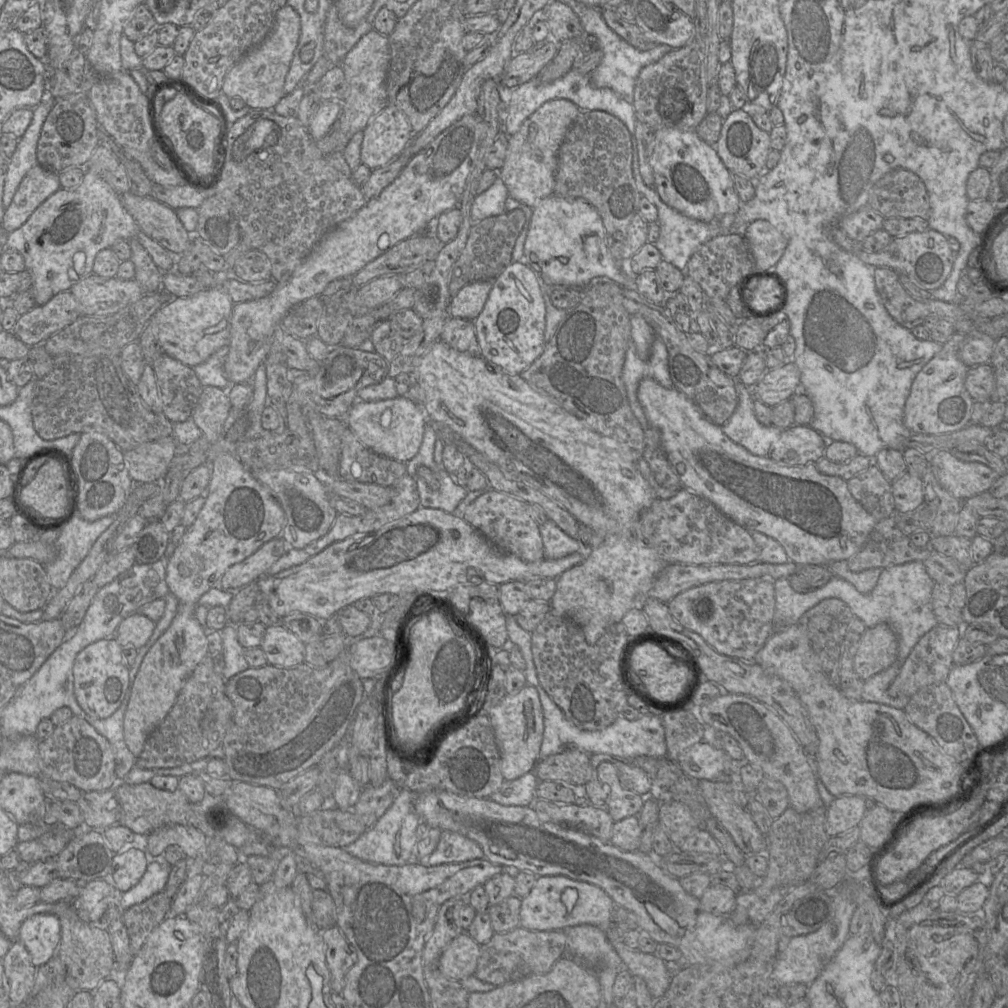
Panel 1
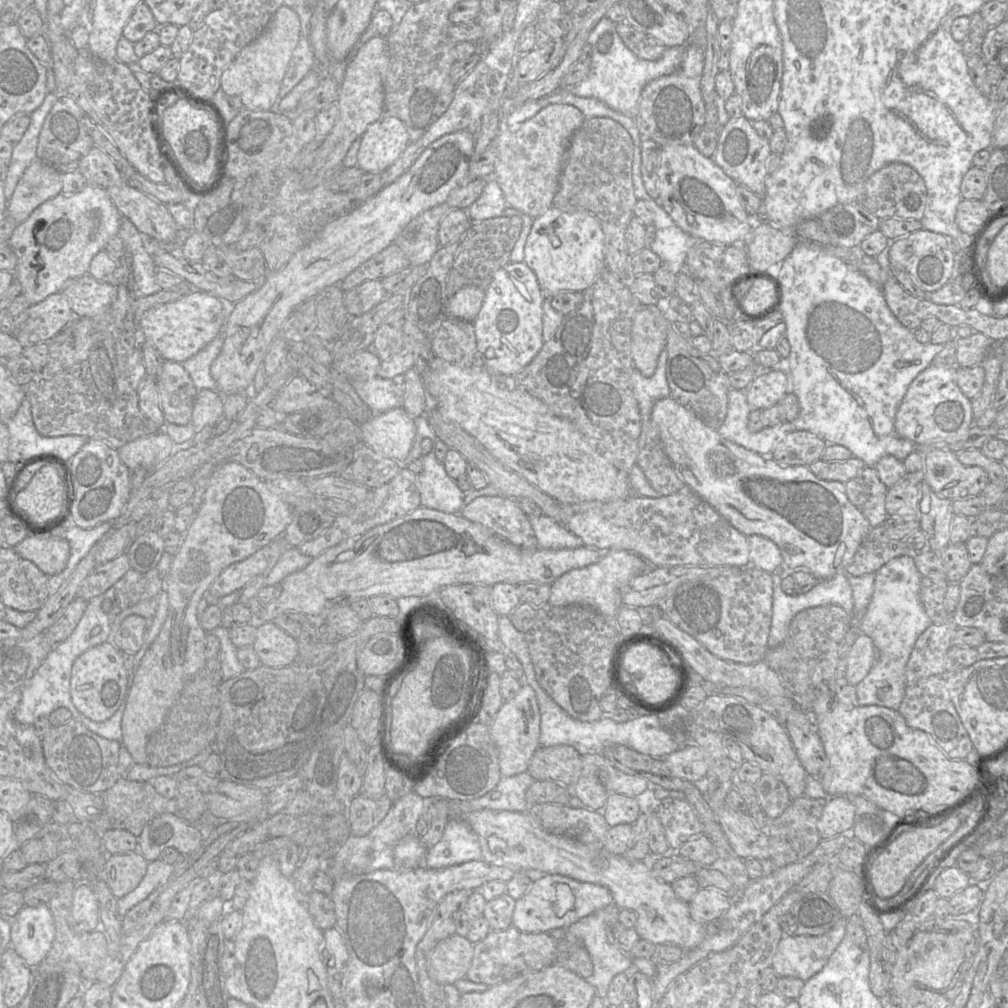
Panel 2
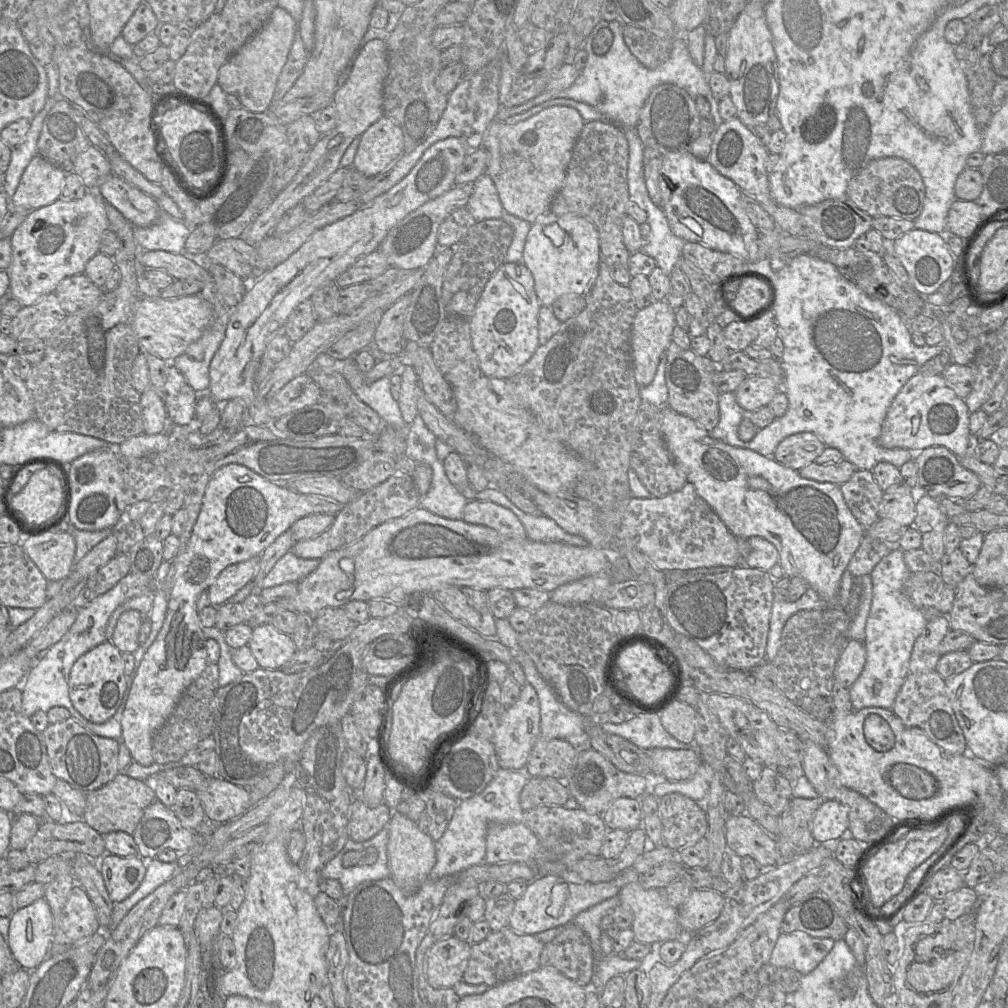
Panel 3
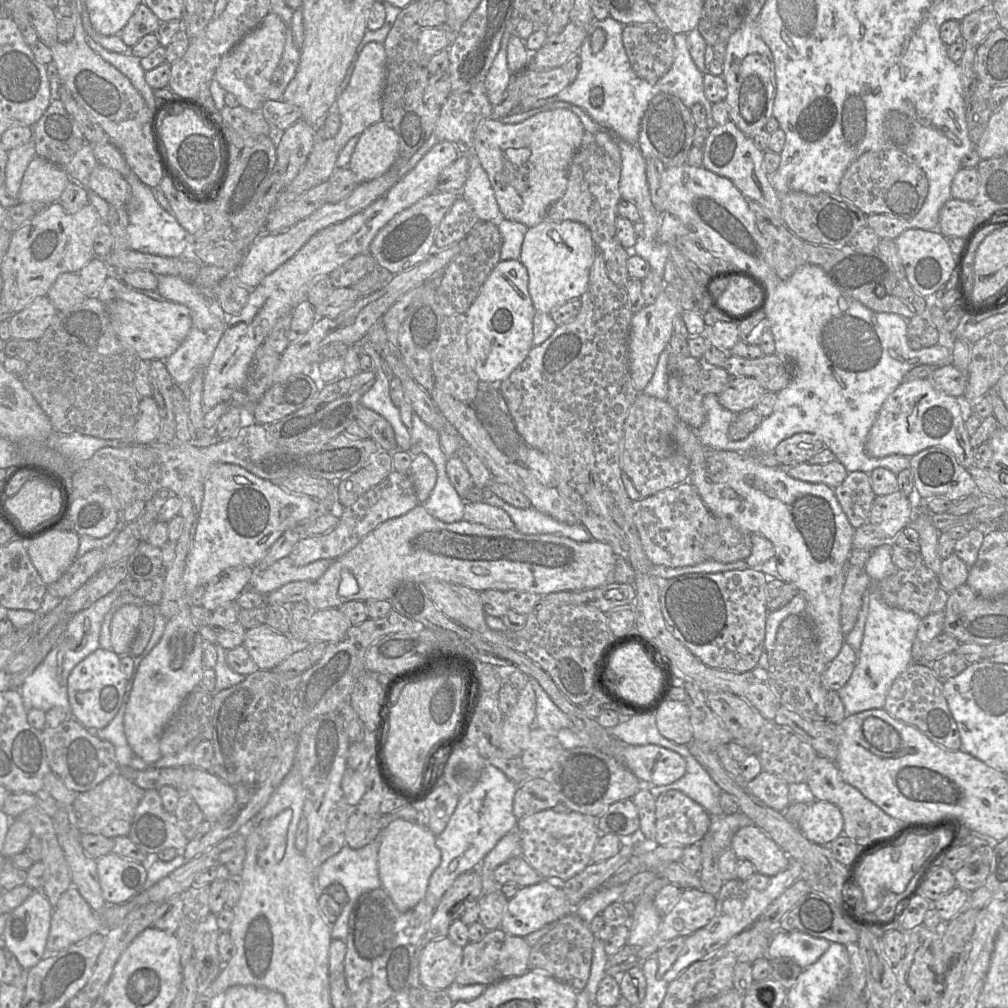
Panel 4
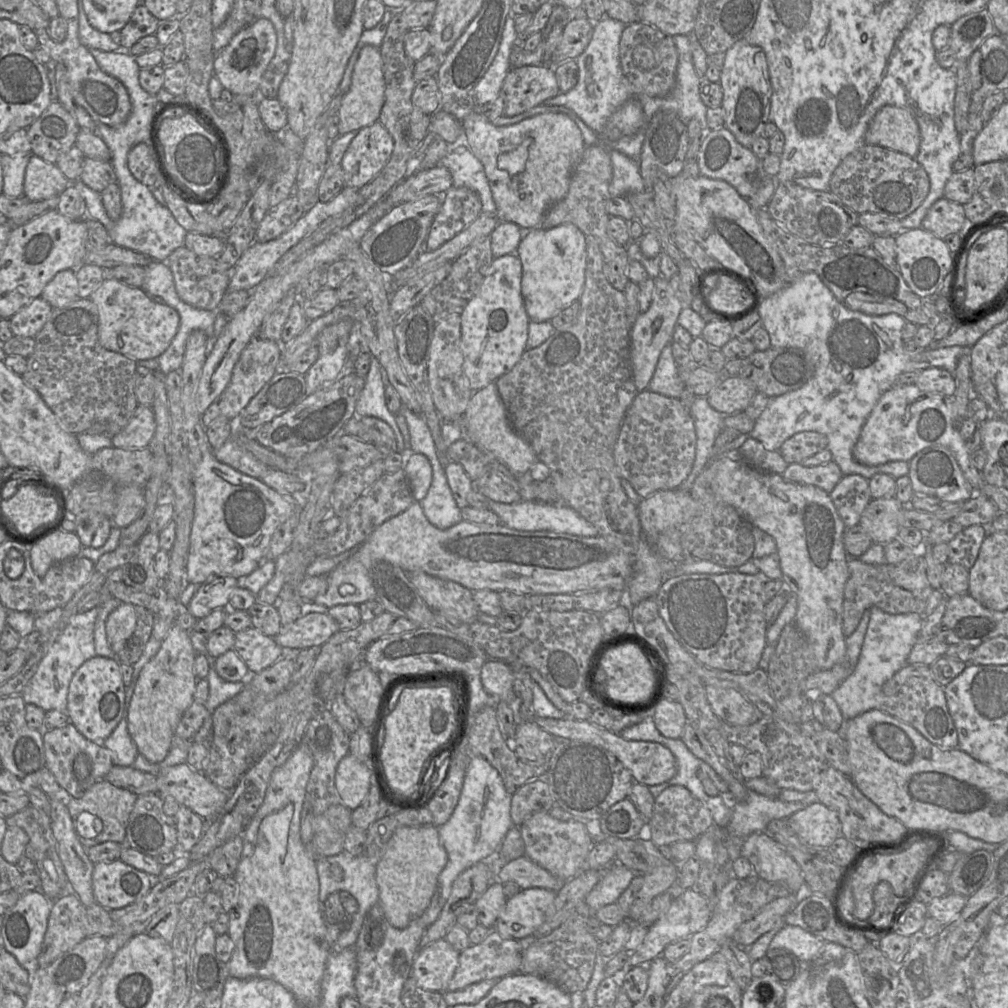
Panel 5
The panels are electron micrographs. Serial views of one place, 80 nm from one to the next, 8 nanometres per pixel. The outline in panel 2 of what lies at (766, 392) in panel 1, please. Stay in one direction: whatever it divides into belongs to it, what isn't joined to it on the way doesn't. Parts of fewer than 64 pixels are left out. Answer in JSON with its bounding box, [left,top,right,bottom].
[744,369,792,411]

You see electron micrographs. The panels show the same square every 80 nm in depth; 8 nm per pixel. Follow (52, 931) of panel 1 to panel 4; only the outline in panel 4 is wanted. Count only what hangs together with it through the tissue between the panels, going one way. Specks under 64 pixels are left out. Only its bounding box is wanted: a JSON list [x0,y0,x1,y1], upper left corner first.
[2,890,52,971]

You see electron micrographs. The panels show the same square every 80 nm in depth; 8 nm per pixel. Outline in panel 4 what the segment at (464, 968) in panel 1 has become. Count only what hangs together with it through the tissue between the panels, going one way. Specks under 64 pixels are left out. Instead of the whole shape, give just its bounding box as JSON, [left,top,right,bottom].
[419,936,463,990]

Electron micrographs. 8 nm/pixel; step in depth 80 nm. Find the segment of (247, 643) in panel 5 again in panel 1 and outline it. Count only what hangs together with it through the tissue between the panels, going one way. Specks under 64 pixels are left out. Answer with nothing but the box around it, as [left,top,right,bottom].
[259,624,305,668]

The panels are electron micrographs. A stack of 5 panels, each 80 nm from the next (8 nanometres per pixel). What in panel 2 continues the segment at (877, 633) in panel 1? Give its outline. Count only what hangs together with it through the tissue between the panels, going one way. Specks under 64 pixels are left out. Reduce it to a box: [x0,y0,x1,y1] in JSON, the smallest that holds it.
[846,633,876,686]

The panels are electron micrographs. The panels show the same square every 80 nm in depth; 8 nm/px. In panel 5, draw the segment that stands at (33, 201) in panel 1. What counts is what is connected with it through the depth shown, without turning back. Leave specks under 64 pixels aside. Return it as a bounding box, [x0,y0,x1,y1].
[23,155,69,202]

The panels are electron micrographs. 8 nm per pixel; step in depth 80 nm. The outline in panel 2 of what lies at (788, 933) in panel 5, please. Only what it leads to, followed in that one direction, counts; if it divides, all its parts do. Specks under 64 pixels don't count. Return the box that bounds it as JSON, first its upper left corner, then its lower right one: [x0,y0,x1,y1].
[771,916,847,980]

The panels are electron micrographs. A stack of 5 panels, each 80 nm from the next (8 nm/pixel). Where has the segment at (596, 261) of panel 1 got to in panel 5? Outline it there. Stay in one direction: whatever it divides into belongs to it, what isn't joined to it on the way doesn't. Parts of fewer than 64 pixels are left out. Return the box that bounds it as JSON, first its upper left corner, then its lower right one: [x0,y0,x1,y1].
[517,223,587,322]

